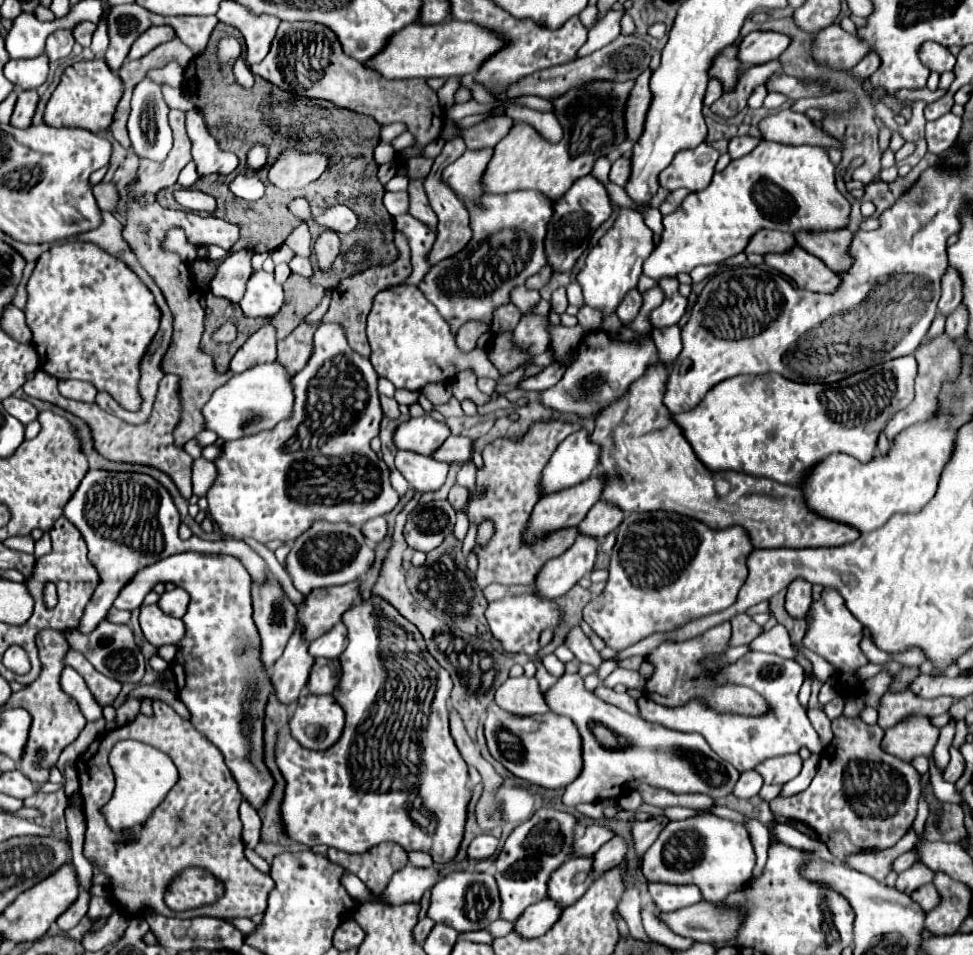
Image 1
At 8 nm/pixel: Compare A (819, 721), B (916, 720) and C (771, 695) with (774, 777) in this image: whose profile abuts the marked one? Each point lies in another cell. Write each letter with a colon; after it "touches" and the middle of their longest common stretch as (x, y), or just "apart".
A: apart
B: apart
C: touches (776, 756)

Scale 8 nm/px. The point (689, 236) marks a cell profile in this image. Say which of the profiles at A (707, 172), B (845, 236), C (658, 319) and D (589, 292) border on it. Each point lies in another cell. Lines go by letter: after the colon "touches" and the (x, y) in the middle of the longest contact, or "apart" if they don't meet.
A: touches (706, 186)
B: touches (819, 232)
C: touches (667, 278)
D: touches (646, 258)

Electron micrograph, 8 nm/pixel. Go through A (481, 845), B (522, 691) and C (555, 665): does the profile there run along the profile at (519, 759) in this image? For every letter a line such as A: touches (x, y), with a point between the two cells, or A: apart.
A: apart
B: touches (516, 714)
C: apart

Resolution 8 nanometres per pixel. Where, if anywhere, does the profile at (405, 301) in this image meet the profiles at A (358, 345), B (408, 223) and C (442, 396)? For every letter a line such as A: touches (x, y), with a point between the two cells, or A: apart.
A: touches (368, 314)
B: touches (410, 284)
C: touches (435, 384)

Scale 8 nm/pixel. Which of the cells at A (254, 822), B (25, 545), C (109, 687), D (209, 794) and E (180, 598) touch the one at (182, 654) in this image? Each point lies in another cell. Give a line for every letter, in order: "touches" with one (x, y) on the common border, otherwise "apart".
A: touches (251, 807)
B: apart
C: apart
D: touches (221, 756)
E: touches (189, 599)

